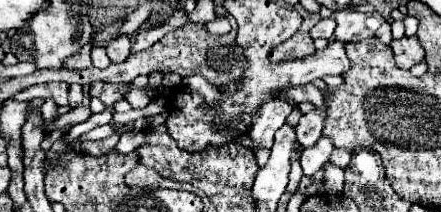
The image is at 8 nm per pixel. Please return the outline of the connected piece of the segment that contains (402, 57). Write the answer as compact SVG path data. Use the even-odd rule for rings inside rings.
M417 36L393 40L389 46L391 46L393 54L395 54L395 62L397 62L399 68L409 70L411 66L415 66L417 62L421 62L425 58L425 50L421 48Z

